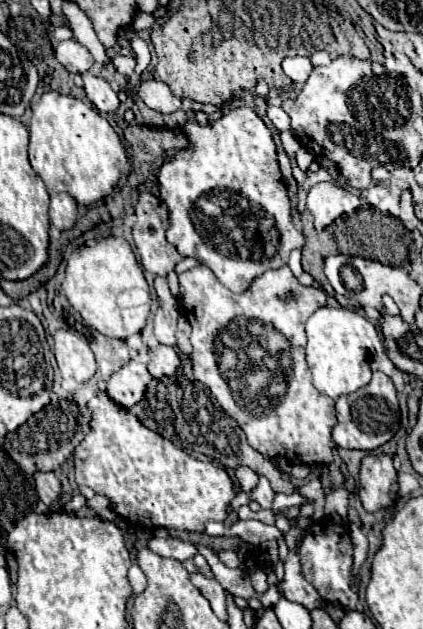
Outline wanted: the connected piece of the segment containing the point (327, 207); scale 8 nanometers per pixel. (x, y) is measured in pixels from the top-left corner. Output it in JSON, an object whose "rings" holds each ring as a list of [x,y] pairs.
{"rings":[[[318,182],[308,190],[306,206],[314,216],[316,230],[324,230],[338,216],[358,210],[360,198],[350,190],[336,186],[334,182]]]}

